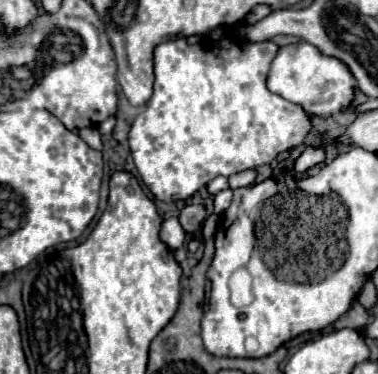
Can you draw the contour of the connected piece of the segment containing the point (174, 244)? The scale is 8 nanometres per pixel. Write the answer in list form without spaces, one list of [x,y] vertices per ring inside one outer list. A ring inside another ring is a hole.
[[[175,217],[163,221],[159,237],[161,237],[161,241],[163,241],[171,251],[183,247],[183,243],[185,243],[185,231],[183,231],[183,227],[179,225],[179,221],[177,221]]]

